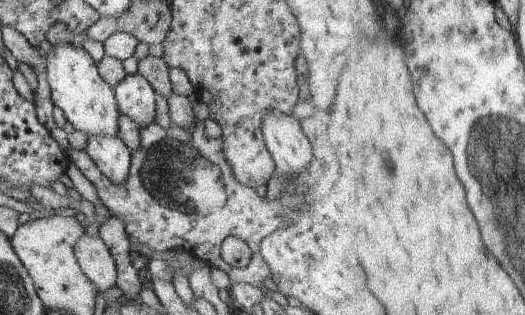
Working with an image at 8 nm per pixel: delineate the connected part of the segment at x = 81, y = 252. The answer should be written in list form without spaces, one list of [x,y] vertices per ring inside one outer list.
[[[85,232],[74,245],[74,255],[84,275],[99,291],[105,292],[117,283],[116,264],[99,236]]]

